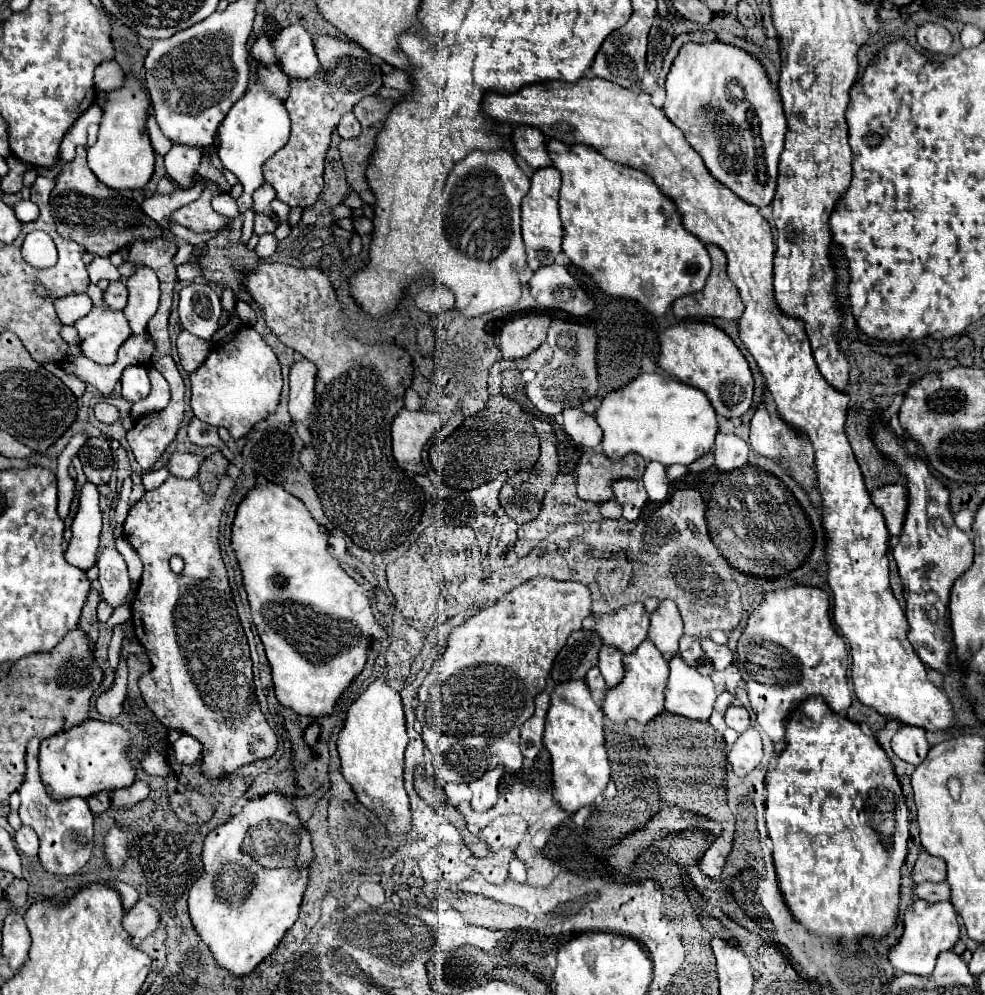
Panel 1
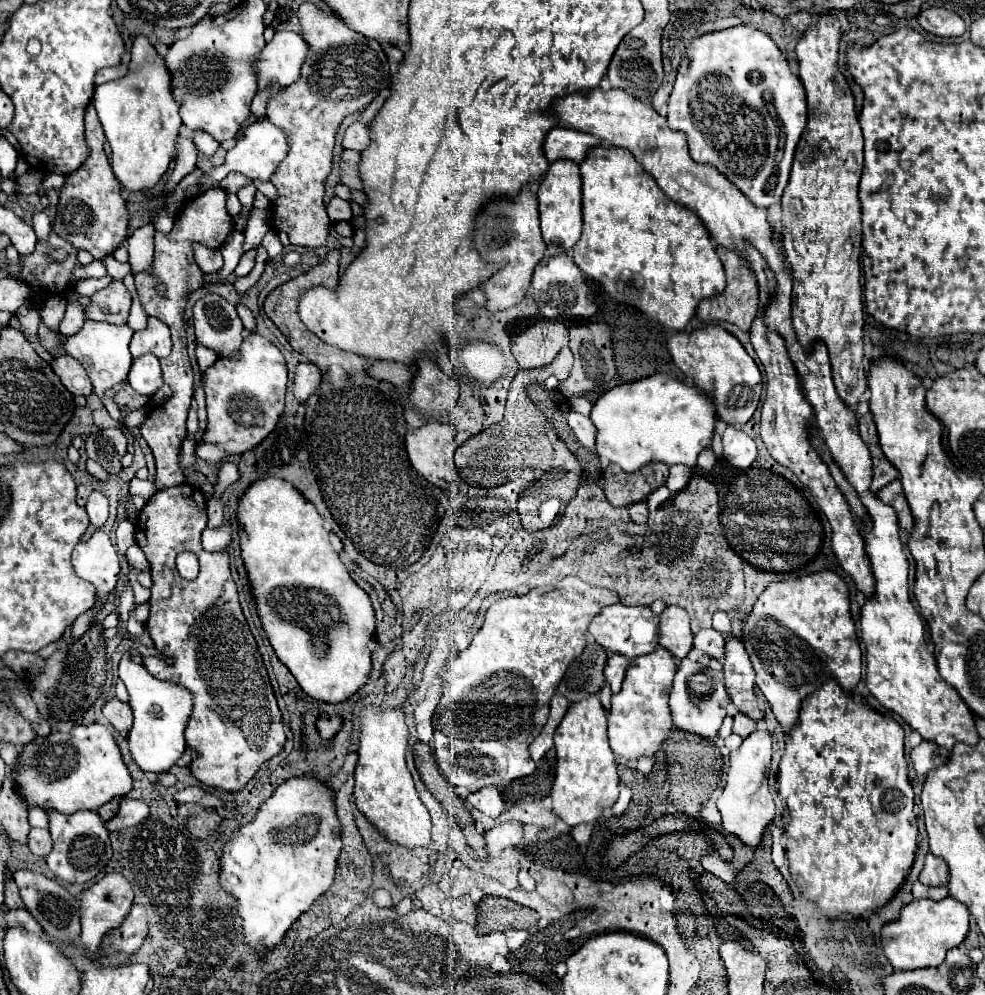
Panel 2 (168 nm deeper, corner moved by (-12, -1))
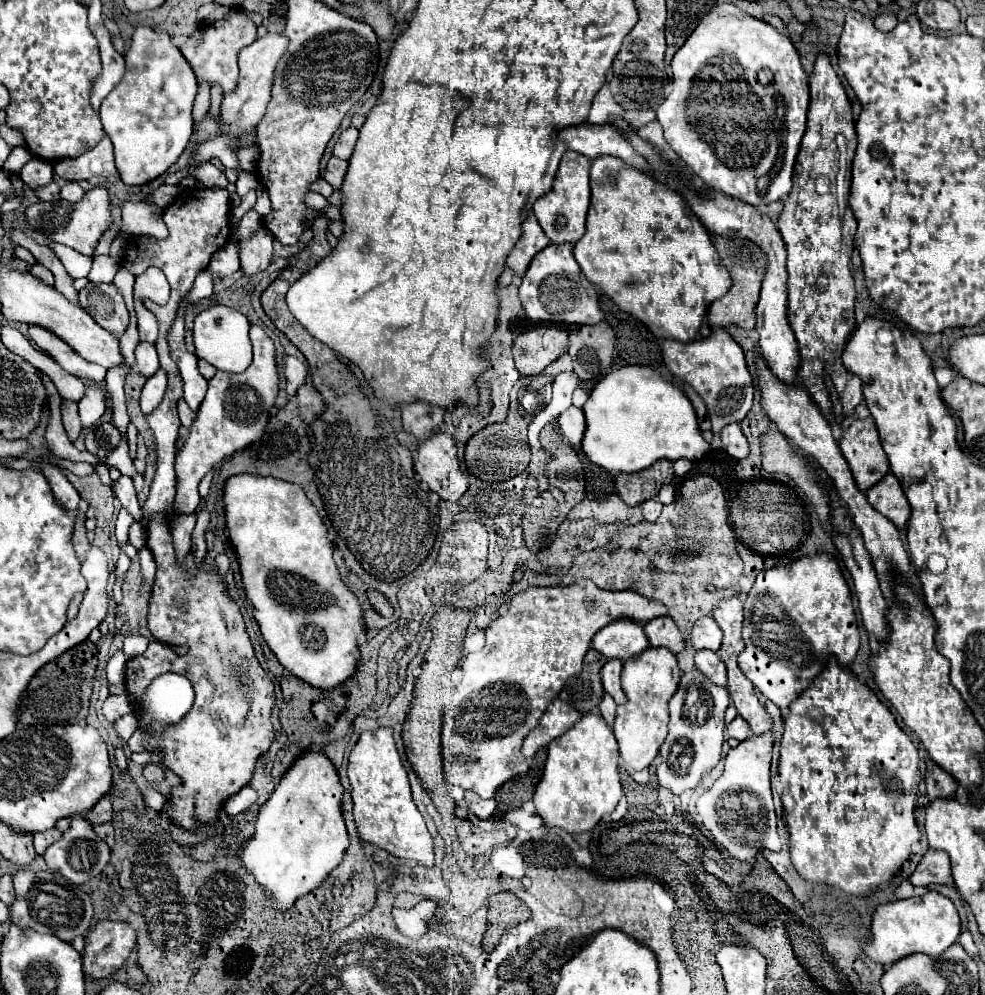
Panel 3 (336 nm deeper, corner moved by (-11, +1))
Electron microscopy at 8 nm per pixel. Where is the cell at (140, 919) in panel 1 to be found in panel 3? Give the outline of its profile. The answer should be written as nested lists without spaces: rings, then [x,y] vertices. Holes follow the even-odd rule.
[[[101,920],[87,934],[83,970],[91,978],[107,978],[129,958],[137,944],[137,932],[129,922]]]

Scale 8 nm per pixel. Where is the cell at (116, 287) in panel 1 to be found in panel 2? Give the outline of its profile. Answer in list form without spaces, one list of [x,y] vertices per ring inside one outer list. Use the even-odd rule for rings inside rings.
[[[110,282],[106,288],[98,290],[86,308],[86,316],[96,322],[108,322],[122,326],[128,322],[130,312],[130,292],[122,282]]]

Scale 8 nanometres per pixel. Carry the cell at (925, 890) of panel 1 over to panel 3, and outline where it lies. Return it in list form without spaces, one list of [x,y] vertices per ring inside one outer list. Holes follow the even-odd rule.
[[[903,880],[901,886],[897,888],[897,898],[911,898],[911,896],[921,896],[929,892],[929,888],[919,888],[919,886],[913,886],[909,880]]]

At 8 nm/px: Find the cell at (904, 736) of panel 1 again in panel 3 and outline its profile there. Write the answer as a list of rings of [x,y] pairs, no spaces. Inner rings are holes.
[[[927,758],[925,764],[929,768],[929,772],[925,776],[925,786],[927,786],[929,800],[941,798],[941,796],[953,796],[955,790],[957,790],[955,778],[949,772],[945,772],[939,764],[935,764],[931,758]]]

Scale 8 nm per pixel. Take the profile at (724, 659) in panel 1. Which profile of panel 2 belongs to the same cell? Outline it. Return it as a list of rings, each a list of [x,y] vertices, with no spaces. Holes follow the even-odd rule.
[[[714,628],[700,630],[694,638],[694,644],[700,652],[704,652],[704,654],[716,658],[716,660],[724,658],[724,636]]]

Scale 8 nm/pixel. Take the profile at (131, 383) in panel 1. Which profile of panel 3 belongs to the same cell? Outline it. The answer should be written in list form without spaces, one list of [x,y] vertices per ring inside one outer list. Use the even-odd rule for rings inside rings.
[[[141,342],[135,348],[135,358],[137,358],[137,370],[145,378],[151,378],[159,370],[159,360],[157,360],[157,352],[155,352],[153,344]]]

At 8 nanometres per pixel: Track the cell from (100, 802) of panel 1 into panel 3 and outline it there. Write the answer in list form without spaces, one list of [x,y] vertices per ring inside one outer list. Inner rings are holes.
[[[101,798],[101,800],[97,802],[97,806],[95,806],[95,808],[91,808],[91,810],[85,814],[85,818],[87,818],[87,820],[91,820],[93,824],[109,822],[109,820],[111,820],[111,816],[113,816],[113,808],[111,808],[109,798]]]

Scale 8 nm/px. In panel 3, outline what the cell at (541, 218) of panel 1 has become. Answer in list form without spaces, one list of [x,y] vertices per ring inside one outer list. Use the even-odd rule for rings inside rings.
[[[567,150],[555,174],[553,188],[533,204],[533,212],[543,232],[553,244],[565,244],[565,242],[575,244],[585,234],[585,216],[587,216],[589,196],[591,196],[589,194],[589,166],[591,166],[589,158]]]

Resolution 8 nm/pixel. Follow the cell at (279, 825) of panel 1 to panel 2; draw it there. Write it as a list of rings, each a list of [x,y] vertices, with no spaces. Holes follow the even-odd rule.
[[[296,776],[280,784],[274,794],[258,808],[256,818],[242,826],[230,842],[224,846],[222,854],[222,888],[232,892],[238,900],[238,912],[244,920],[246,942],[254,950],[274,948],[286,930],[306,912],[316,898],[320,898],[334,882],[336,860],[342,850],[340,840],[340,820],[336,816],[334,790],[320,784],[314,776]]]

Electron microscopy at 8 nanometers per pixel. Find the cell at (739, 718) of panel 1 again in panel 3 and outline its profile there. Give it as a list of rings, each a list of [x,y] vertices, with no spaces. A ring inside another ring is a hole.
[[[737,716],[737,718],[727,726],[727,732],[729,732],[729,736],[733,736],[733,738],[737,738],[737,740],[745,740],[745,738],[751,736],[749,724],[747,724],[741,716]]]

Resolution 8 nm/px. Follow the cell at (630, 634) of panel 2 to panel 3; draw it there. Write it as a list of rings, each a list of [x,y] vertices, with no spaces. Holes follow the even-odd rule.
[[[617,618],[593,636],[591,648],[605,654],[605,658],[619,658],[625,662],[649,648],[643,626],[643,622],[633,618]]]

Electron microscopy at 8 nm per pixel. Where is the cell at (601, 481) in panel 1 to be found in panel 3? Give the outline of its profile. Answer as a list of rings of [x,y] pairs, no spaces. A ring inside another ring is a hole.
[[[659,460],[643,472],[615,474],[615,490],[627,506],[637,506],[657,496],[659,488],[663,484],[669,484],[673,476],[673,464],[667,460]]]

